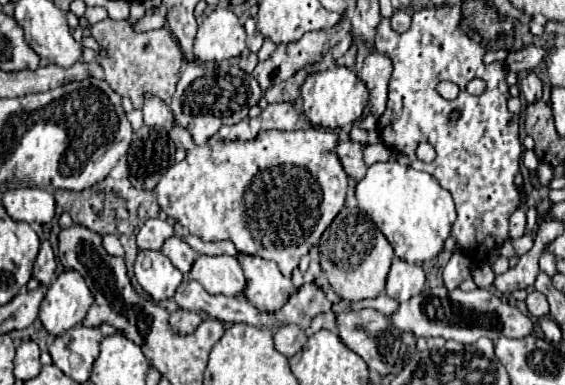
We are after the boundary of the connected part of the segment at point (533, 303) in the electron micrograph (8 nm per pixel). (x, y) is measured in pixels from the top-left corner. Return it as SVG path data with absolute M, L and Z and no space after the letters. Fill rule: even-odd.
M532 291L526 297L526 305L528 305L530 315L534 315L534 317L548 315L548 301L546 301L546 295L542 295L540 291Z

